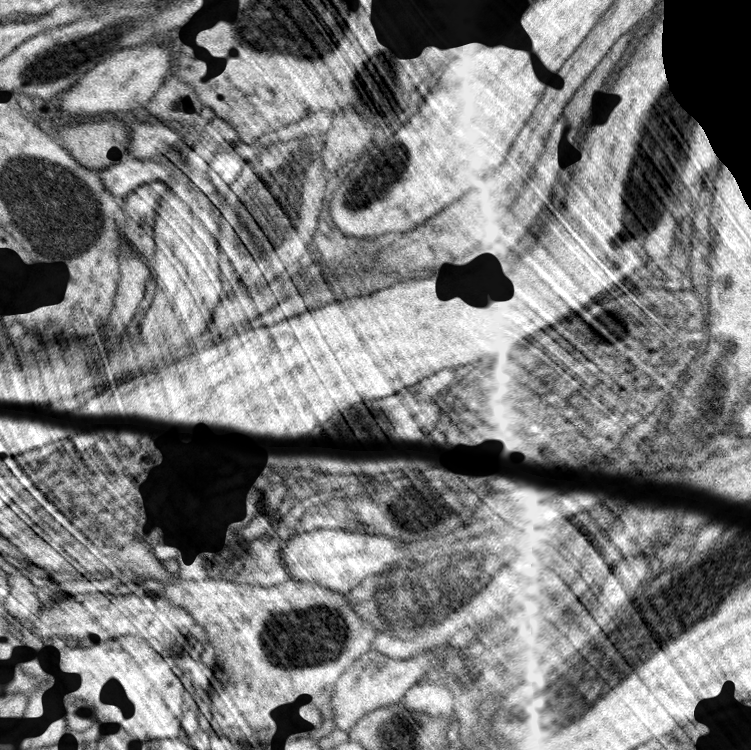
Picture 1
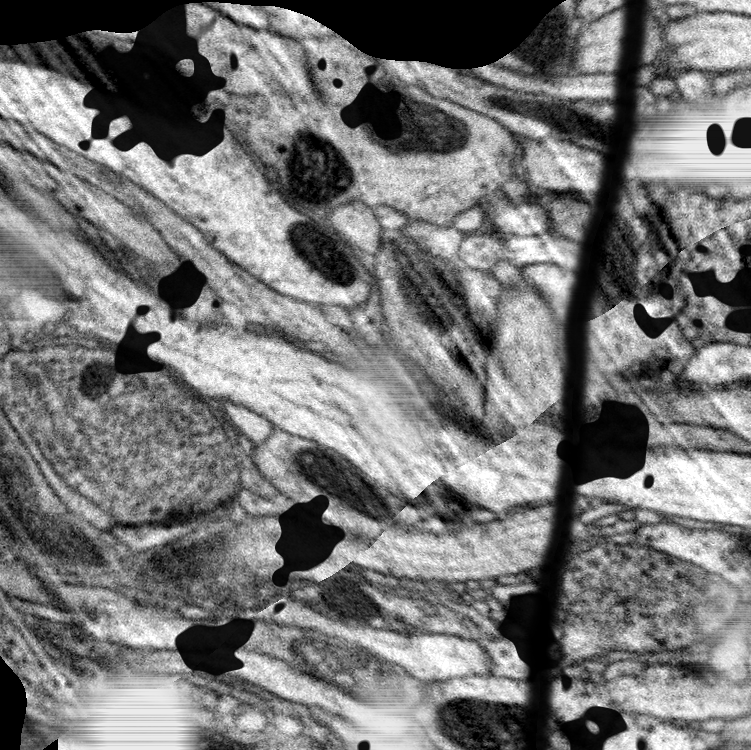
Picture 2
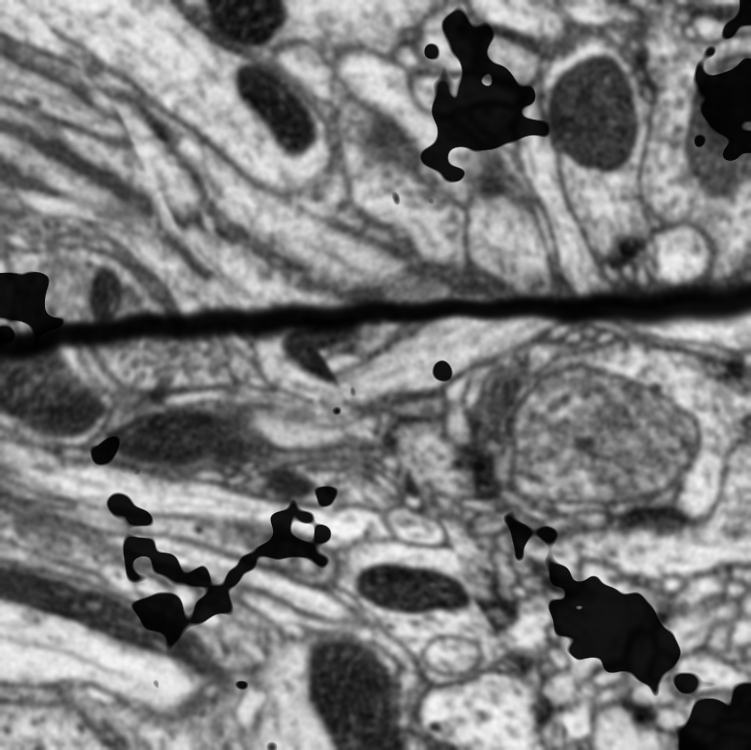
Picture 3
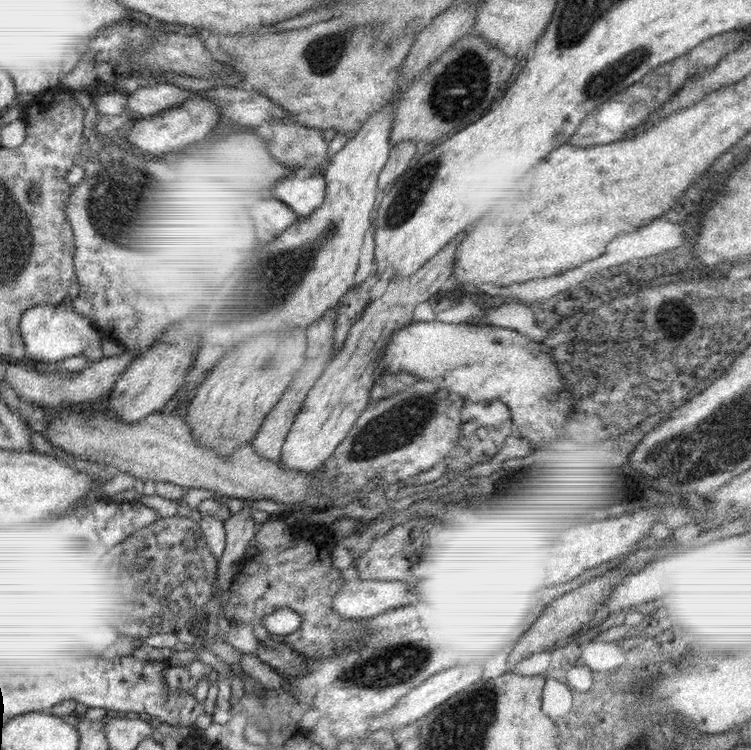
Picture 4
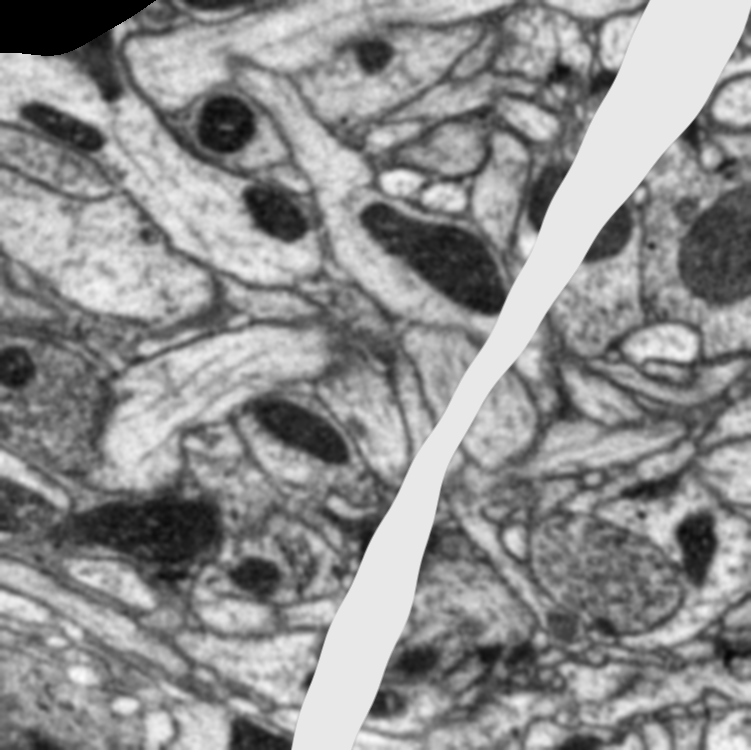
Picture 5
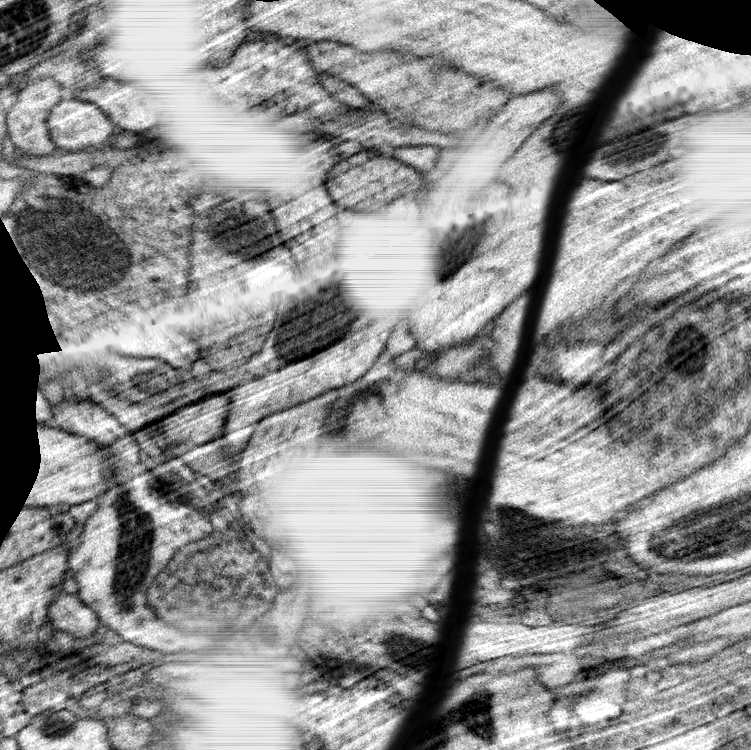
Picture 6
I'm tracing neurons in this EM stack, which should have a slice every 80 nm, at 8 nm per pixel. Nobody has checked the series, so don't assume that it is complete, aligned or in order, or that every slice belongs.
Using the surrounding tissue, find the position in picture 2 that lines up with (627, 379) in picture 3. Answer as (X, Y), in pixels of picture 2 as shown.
(662, 551)

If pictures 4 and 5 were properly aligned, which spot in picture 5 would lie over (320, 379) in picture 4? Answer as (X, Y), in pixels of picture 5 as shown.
(379, 369)

